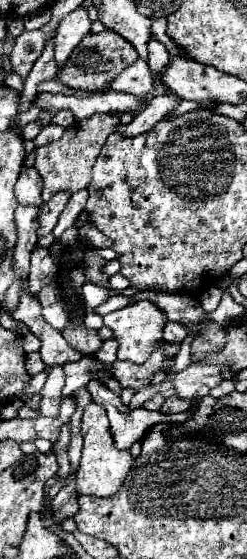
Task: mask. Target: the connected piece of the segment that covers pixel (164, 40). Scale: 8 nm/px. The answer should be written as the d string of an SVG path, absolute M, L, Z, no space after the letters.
M152 19L152 35L168 49L168 53L178 53L178 55L186 57L182 53L182 49L176 49L174 43L170 41L170 37L166 37L166 19Z

